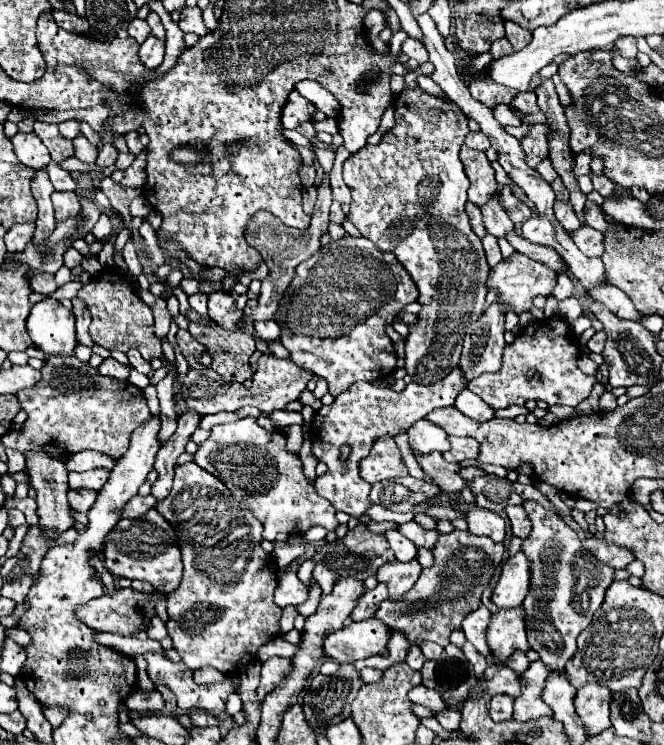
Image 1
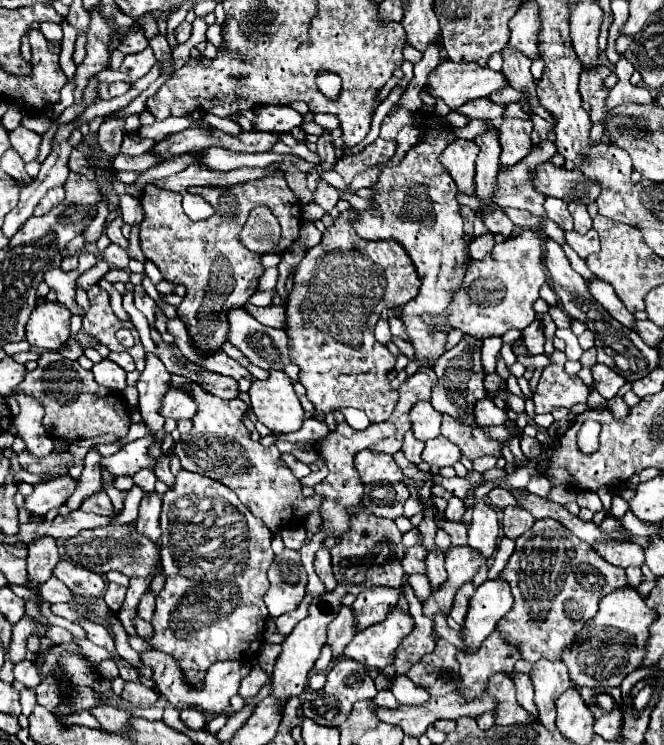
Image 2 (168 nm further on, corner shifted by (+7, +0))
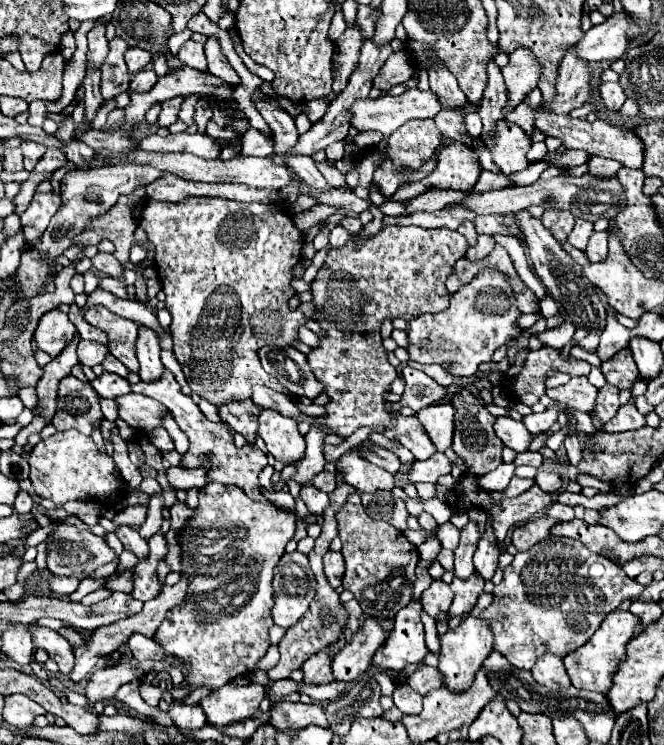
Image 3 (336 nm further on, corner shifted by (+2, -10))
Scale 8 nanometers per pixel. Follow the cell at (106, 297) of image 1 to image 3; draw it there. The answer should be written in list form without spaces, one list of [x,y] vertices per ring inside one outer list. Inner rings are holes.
[[[89,306],[85,310],[85,320],[97,328],[101,328],[109,338],[109,352],[123,362],[131,372],[139,372],[139,362],[135,356],[135,342],[137,342],[137,324],[113,314],[107,308]]]

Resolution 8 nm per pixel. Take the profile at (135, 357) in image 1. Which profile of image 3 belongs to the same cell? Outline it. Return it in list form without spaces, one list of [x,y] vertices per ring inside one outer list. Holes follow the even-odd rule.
[[[107,354],[107,358],[103,360],[103,364],[101,364],[105,370],[109,370],[109,372],[113,372],[113,374],[119,374],[119,376],[123,376],[123,378],[127,378],[129,376],[129,370],[119,362],[119,360],[115,360],[115,356],[111,356],[111,354]]]

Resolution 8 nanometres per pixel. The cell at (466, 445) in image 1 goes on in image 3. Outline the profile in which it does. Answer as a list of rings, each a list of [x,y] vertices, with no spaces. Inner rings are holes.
[[[435,452],[429,460],[411,464],[409,480],[413,484],[417,484],[417,482],[433,482],[435,484],[445,474],[451,474],[451,460],[445,454]]]

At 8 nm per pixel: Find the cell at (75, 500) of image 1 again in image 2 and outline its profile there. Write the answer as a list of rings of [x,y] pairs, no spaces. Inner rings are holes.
[[[102,490],[100,494],[84,500],[84,504],[80,506],[80,510],[84,510],[84,512],[94,512],[94,514],[100,514],[100,516],[112,516],[112,514],[116,514],[114,508],[112,508],[110,498],[108,498],[108,494],[106,494],[106,490]]]

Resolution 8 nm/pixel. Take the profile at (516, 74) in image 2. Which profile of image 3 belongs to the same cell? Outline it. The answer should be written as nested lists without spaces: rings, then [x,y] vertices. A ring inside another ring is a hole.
[[[543,104],[533,108],[533,120],[535,120],[535,128],[539,128],[545,136],[559,138],[565,148],[577,148],[577,150],[585,150],[589,154],[597,154],[603,158],[613,158],[613,160],[619,160],[627,168],[641,168],[643,164],[643,146],[641,146],[641,140],[633,132],[623,132],[621,128],[611,126],[603,120],[589,122],[589,120],[573,118],[569,114],[555,114],[555,112],[549,112]]]

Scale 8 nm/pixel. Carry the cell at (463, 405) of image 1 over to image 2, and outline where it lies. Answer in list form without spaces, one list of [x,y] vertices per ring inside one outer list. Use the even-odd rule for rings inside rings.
[[[484,398],[484,400],[476,402],[474,414],[476,414],[476,422],[480,422],[480,426],[504,426],[508,422],[508,414],[504,410],[500,410],[492,402],[492,398]]]

